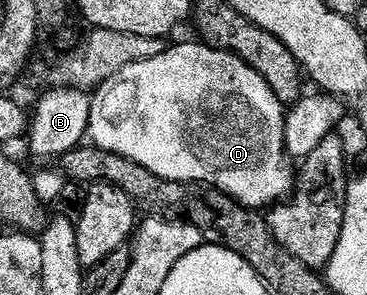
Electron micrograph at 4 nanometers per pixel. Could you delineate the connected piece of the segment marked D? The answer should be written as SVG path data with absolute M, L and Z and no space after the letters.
M202 41L183 42L180 46L168 45L161 56L153 56L153 60L141 60L137 64L129 64L129 68L121 68L117 76L105 80L100 86L95 87L90 95L91 115L89 116L89 138L94 145L101 147L105 152L115 152L117 156L125 156L133 160L133 164L141 164L141 168L149 168L153 176L161 176L165 180L174 182L189 182L192 184L206 184L214 186L222 194L229 195L243 206L248 208L270 208L276 202L290 195L297 177L296 171L291 171L292 159L287 157L287 116L284 103L265 84L265 80L256 70L249 68L249 64L226 50L214 50L213 47Z

